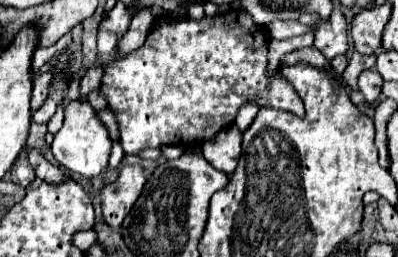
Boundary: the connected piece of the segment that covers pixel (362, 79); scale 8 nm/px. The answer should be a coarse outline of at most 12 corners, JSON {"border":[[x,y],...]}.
{"border":[[376,69],[358,77],[366,101],[376,103],[382,91],[382,77]]}

